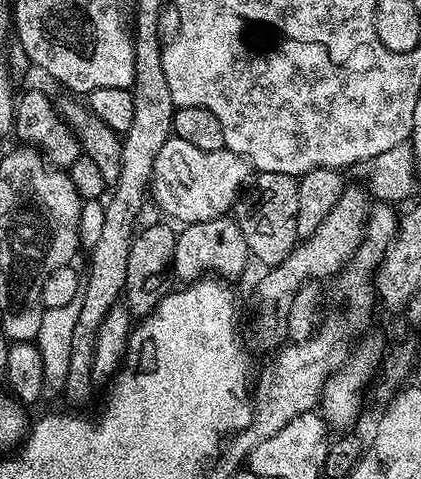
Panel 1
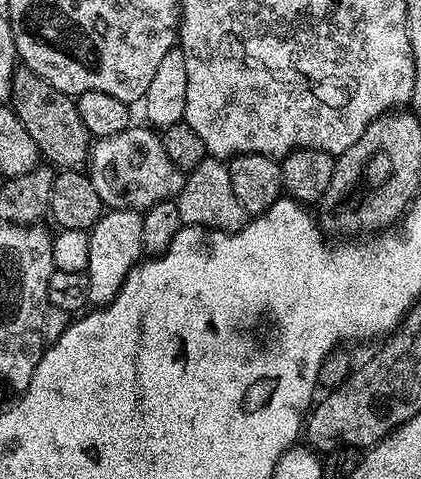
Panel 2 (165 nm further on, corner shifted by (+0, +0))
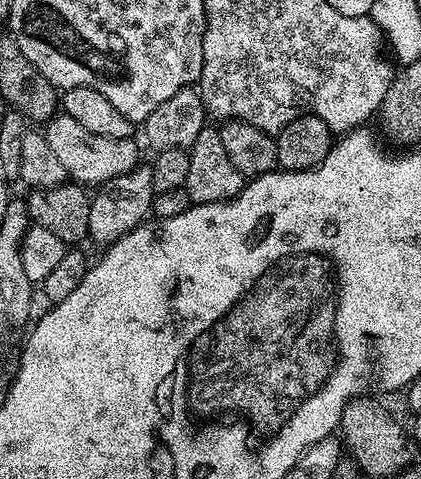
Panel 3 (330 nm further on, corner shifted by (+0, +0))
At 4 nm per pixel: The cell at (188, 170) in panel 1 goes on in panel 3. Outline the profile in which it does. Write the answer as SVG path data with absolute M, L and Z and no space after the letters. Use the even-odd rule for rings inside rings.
M57 114L47 121L43 129L46 142L50 142L50 151L58 157L58 162L66 166L69 177L81 186L99 186L118 178L127 172L133 172L141 163L140 148L135 139L102 138L99 134L90 134L83 126L78 126L74 118Z

